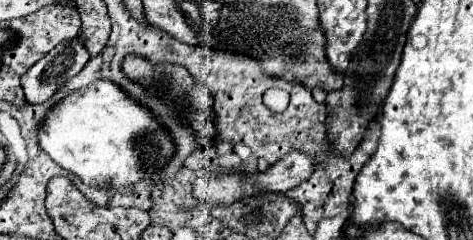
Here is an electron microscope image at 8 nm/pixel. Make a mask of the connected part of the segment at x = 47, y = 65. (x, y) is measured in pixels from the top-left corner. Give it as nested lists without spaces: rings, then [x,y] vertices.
[[[79,38],[71,42],[63,42],[55,46],[45,58],[35,62],[23,76],[21,86],[25,90],[25,100],[29,104],[47,102],[57,90],[65,86],[65,82],[87,64],[89,54]]]

